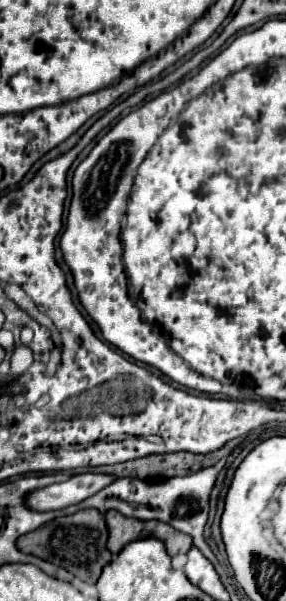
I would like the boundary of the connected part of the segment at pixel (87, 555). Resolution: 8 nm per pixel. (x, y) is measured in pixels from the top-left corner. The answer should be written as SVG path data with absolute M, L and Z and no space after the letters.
M85 509L85 511L73 513L73 515L67 515L67 517L59 517L51 523L45 523L43 527L23 535L17 541L17 547L23 553L37 555L45 561L51 561L51 563L67 569L81 581L97 583L101 569L111 561L111 553L107 549L107 537L109 535L107 535L105 517L97 509Z

